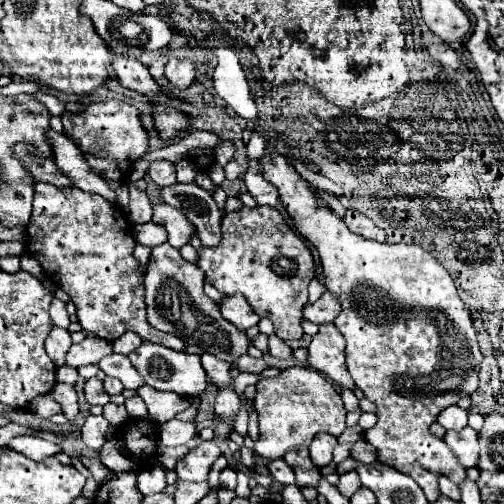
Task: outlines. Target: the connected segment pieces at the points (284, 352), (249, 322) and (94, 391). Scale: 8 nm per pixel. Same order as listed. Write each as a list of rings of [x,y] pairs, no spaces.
[[[276,335],[270,337],[268,347],[270,347],[270,355],[276,357],[276,359],[292,359],[292,357],[294,357],[294,355],[292,355],[292,349],[290,349],[280,337],[276,337]]]
[[[242,295],[224,297],[224,301],[220,303],[220,311],[222,311],[224,319],[234,323],[240,331],[248,331],[250,327],[256,327],[260,321],[260,317],[252,311],[252,307],[248,305],[248,301]]]
[[[92,377],[92,379],[86,381],[86,385],[84,385],[84,397],[86,397],[86,401],[90,405],[106,405],[110,401],[110,395],[104,391],[102,381],[96,379],[96,377]]]

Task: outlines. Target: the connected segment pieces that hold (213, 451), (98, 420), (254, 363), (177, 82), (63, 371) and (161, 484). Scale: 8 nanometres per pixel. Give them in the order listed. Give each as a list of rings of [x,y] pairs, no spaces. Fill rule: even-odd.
[[[206,441],[200,447],[190,449],[190,453],[176,463],[176,473],[184,481],[206,481],[214,461],[220,455],[220,449],[212,441]]]
[[[90,415],[84,421],[84,425],[82,425],[82,439],[84,439],[84,443],[90,449],[98,451],[104,445],[104,441],[108,439],[108,427],[110,427],[110,423],[102,415],[98,415],[98,417]]]
[[[242,355],[236,359],[234,367],[240,371],[240,373],[260,373],[262,369],[268,367],[268,363],[264,359],[254,359],[250,355]]]
[[[170,57],[164,77],[176,87],[176,89],[188,89],[194,83],[194,63],[190,59],[180,59],[180,57]]]
[[[62,365],[62,367],[58,367],[58,377],[56,377],[56,379],[58,379],[60,383],[70,383],[70,385],[74,385],[76,379],[78,379],[78,373],[76,373],[74,367]]]
[[[160,463],[160,467],[154,467],[154,469],[144,469],[140,471],[138,475],[138,485],[140,485],[140,491],[144,495],[152,495],[152,493],[162,493],[166,489],[166,469],[164,465]]]

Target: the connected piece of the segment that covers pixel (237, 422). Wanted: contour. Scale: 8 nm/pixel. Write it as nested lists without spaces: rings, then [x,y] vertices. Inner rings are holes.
[[[246,396],[242,397],[243,402],[241,403],[238,415],[234,420],[234,429],[241,434],[243,437],[248,434],[248,410],[246,407]]]

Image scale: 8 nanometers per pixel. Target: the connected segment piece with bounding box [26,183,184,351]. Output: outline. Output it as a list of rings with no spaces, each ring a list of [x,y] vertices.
[[[36,183],[34,211],[26,227],[26,253],[42,265],[52,283],[60,285],[72,297],[76,319],[82,329],[106,341],[114,341],[114,337],[118,339],[122,333],[134,331],[144,341],[182,351],[182,339],[156,331],[148,323],[142,283],[146,269],[138,265],[132,251],[132,225],[120,207],[76,187]]]

